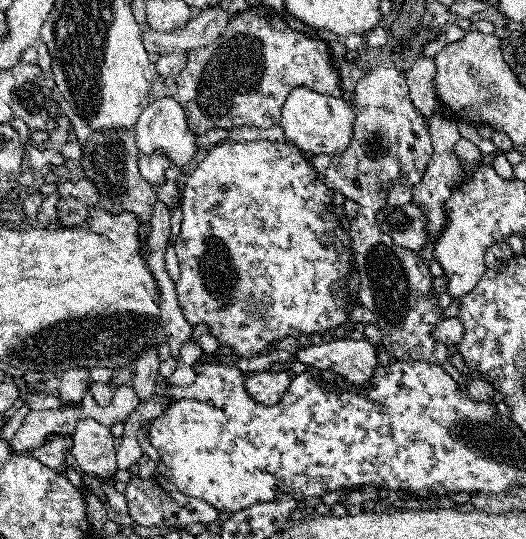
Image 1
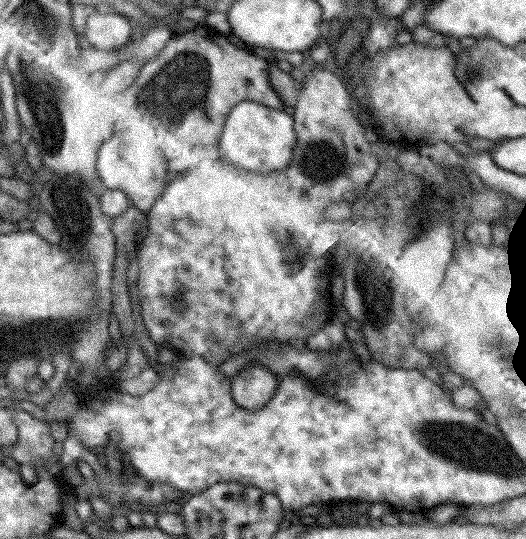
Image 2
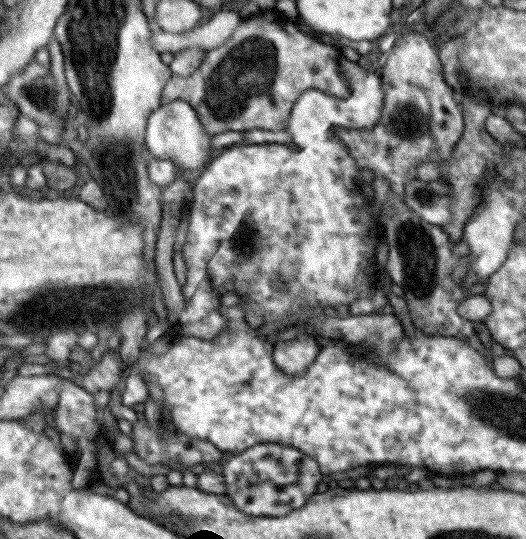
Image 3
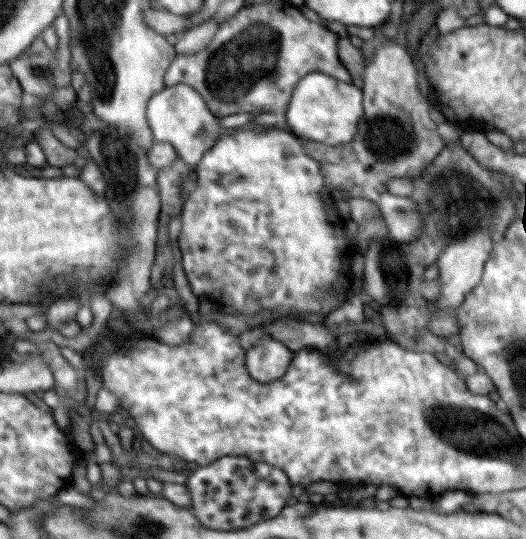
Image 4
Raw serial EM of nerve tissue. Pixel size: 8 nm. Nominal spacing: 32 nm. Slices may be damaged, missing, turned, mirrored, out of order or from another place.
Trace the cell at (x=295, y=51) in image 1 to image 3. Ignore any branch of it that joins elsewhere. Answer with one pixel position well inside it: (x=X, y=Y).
(x=281, y=63)

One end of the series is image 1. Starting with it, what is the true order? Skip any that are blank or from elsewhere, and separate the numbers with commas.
1, 3, 2, 4

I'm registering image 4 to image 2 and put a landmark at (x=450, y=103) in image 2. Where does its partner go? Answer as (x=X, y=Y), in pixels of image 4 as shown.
(x=520, y=87)

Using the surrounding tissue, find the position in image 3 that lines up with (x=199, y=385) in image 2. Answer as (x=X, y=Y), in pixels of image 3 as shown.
(x=241, y=345)

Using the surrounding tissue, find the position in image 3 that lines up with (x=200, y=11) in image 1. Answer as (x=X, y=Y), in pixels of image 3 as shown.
(x=213, y=13)

